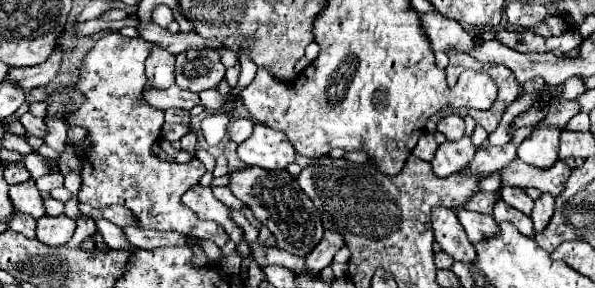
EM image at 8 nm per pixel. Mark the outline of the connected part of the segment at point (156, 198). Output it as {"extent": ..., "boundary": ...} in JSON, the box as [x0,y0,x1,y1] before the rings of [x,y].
{"extent":[66,32,228,248],"boundary":[[[108,32],[82,60],[80,78],[74,90],[82,94],[84,102],[66,118],[68,126],[82,126],[90,140],[90,146],[78,154],[82,164],[78,200],[92,208],[122,204],[134,214],[138,226],[144,230],[176,230],[186,236],[210,240],[222,248],[228,242],[224,228],[220,228],[220,224],[198,220],[190,208],[180,204],[180,196],[196,186],[202,174],[206,174],[204,164],[198,158],[188,164],[168,162],[152,152],[152,146],[162,134],[164,110],[152,108],[142,98],[146,86],[144,62],[150,50],[152,44],[146,40]]]}

